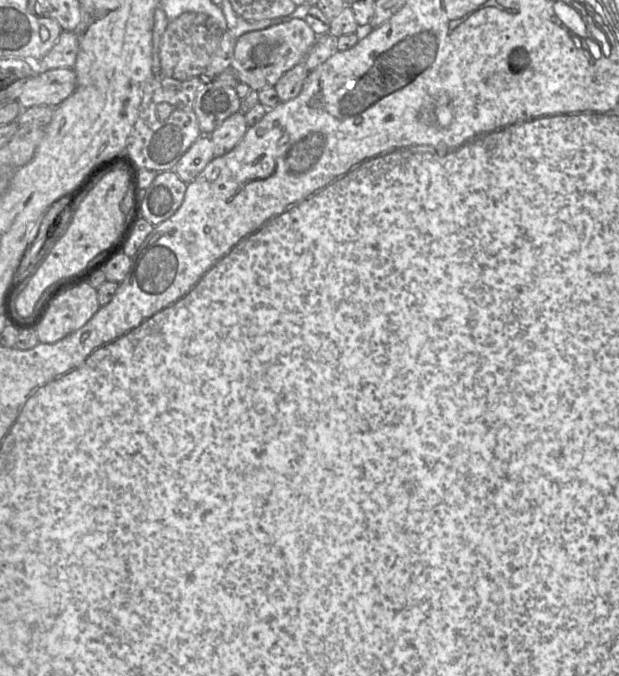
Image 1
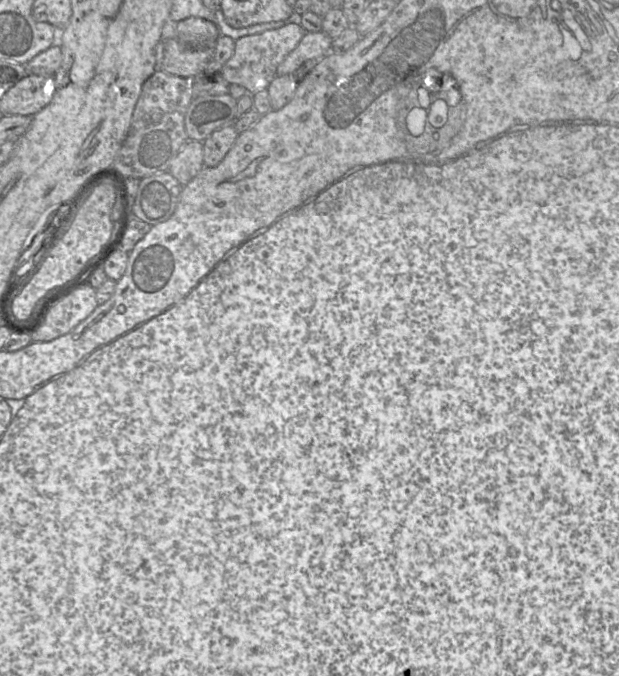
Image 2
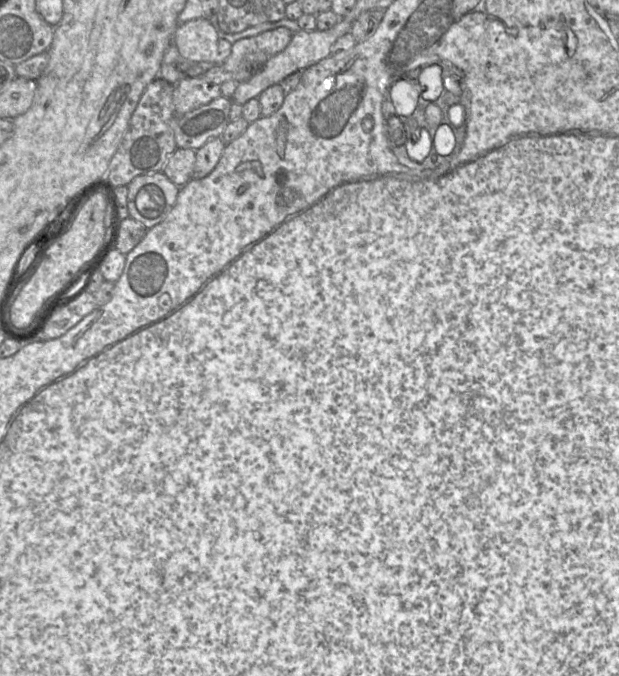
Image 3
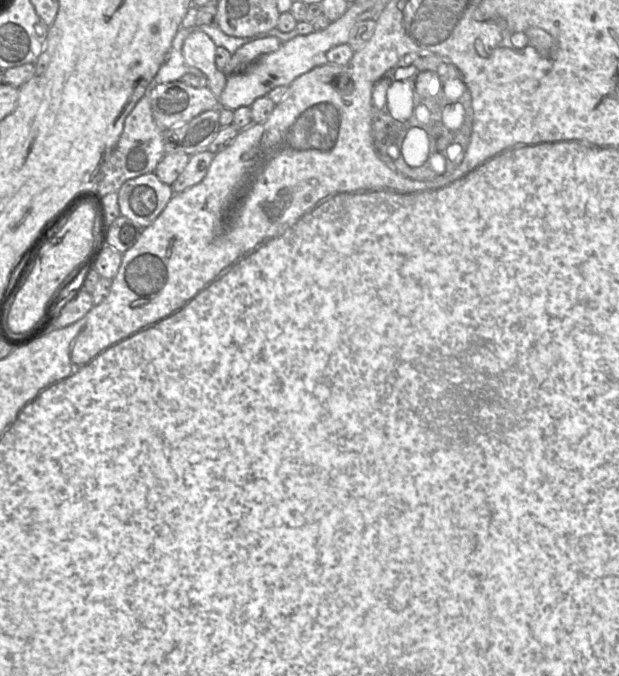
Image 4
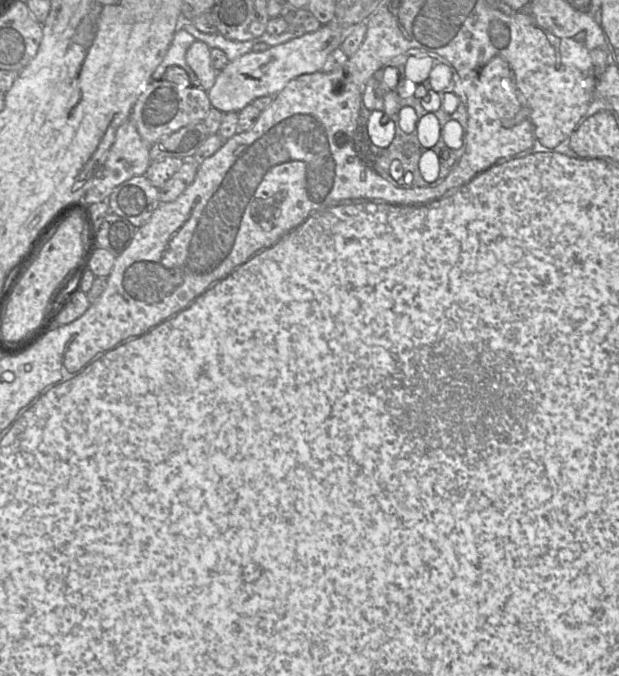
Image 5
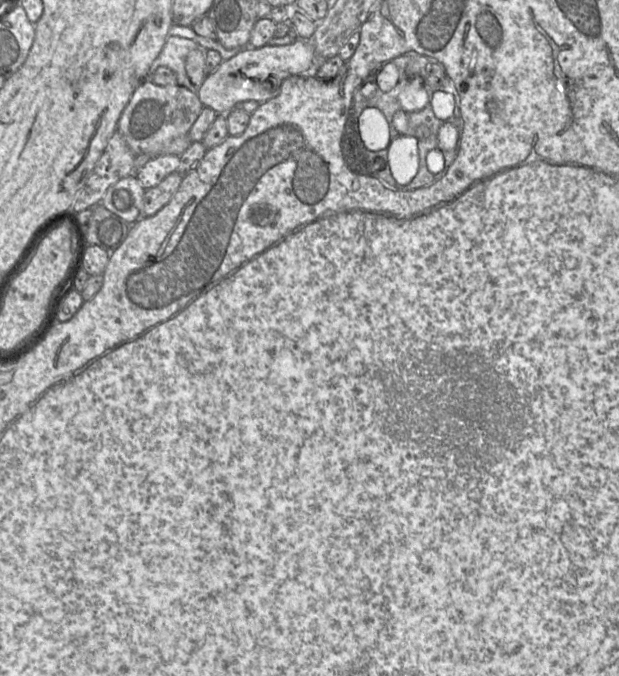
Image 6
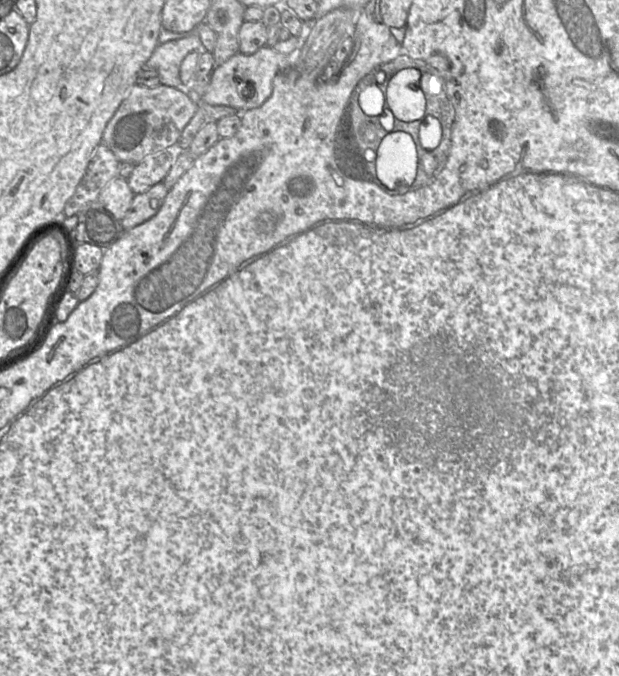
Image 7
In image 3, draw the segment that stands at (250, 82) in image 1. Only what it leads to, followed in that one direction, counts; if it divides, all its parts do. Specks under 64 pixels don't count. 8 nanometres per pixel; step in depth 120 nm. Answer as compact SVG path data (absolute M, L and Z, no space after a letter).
M278 27L258 35L240 39L232 44L232 52L223 62L214 65L200 77L221 85L230 80L244 82L256 74L265 63L282 52L290 43L293 32Z

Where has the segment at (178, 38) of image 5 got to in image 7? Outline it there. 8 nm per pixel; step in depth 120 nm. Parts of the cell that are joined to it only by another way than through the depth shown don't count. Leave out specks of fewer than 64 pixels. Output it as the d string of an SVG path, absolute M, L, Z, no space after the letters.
M195 31L184 38L159 43L145 66L158 72L162 85L176 88L189 95L190 87L180 79L180 66L186 55L192 51L205 51Z

